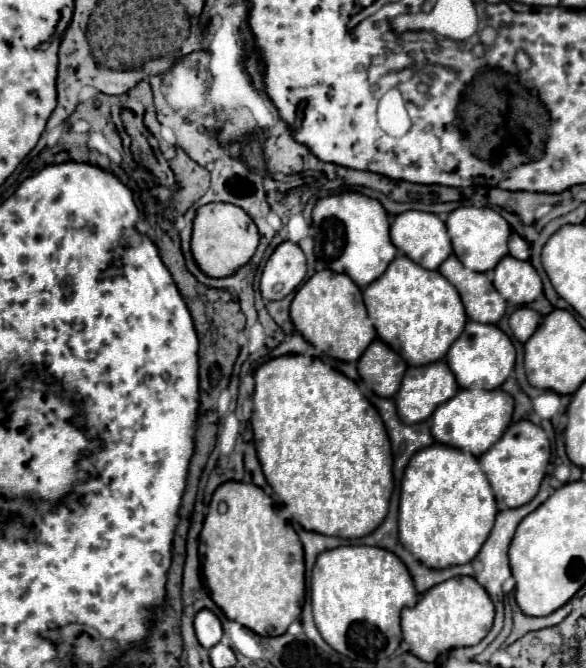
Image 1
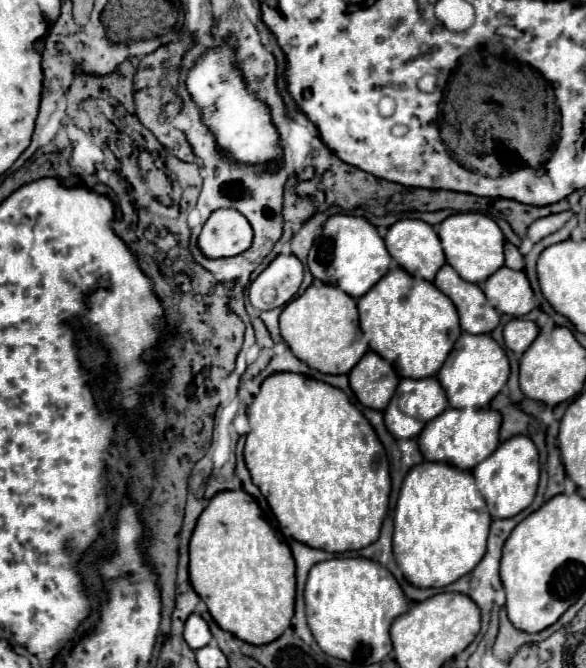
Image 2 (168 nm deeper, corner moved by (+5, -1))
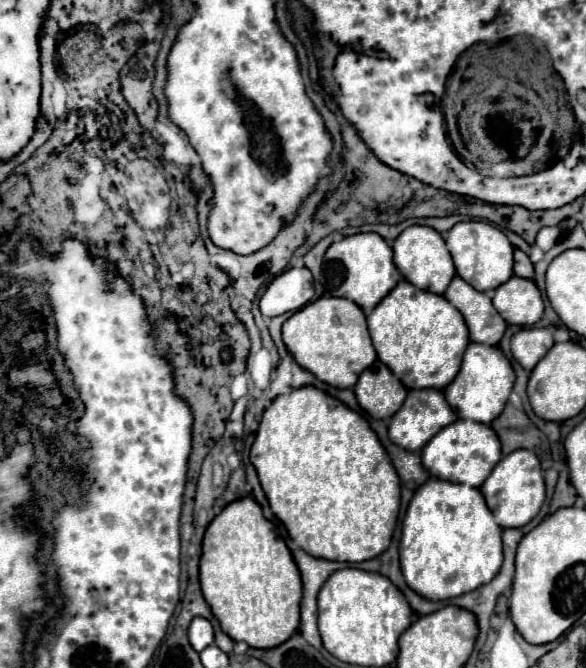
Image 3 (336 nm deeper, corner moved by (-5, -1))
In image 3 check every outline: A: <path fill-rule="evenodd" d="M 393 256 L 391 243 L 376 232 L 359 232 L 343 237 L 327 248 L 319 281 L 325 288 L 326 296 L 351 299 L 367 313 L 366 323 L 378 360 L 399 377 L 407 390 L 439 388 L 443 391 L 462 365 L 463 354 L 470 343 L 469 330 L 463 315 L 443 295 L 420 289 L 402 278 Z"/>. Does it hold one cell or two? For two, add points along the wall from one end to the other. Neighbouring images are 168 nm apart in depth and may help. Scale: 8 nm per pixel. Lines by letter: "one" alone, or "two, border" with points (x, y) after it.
A: two, border (401, 277), (382, 299), (371, 310), (366, 312)

